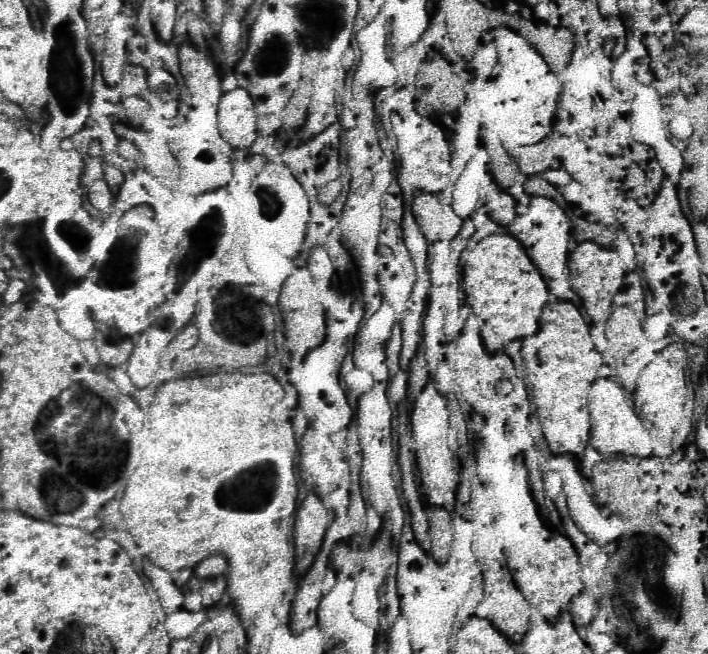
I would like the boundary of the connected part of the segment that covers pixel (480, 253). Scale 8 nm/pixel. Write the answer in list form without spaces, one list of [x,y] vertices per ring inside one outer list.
[[[509,233],[491,235],[467,253],[463,289],[467,295],[465,301],[475,315],[487,323],[499,339],[503,339],[501,347],[491,347],[491,351],[501,351],[505,343],[537,333],[539,315],[549,297],[539,269],[531,263],[525,247]]]

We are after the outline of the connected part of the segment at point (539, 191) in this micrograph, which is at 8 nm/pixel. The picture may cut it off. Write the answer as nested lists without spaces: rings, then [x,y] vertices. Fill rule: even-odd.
[[[529,177],[525,183],[527,195],[543,195],[543,197],[557,197],[557,187],[547,183],[543,177]]]

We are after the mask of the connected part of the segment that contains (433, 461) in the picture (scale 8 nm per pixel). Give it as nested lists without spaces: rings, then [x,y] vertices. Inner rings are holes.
[[[429,381],[415,407],[413,407],[413,417],[411,417],[411,453],[419,465],[419,481],[425,487],[429,495],[429,505],[431,507],[445,507],[445,495],[447,493],[457,493],[459,485],[459,475],[457,467],[453,463],[453,453],[447,443],[447,427],[449,427],[449,413],[447,413],[447,401],[445,397],[437,391],[435,383]]]

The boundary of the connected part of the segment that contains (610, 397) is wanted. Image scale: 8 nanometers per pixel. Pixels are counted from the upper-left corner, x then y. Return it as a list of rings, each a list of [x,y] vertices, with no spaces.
[[[597,379],[589,387],[589,413],[591,413],[591,447],[605,455],[635,455],[635,457],[653,457],[651,439],[629,407],[627,391],[617,379]]]

